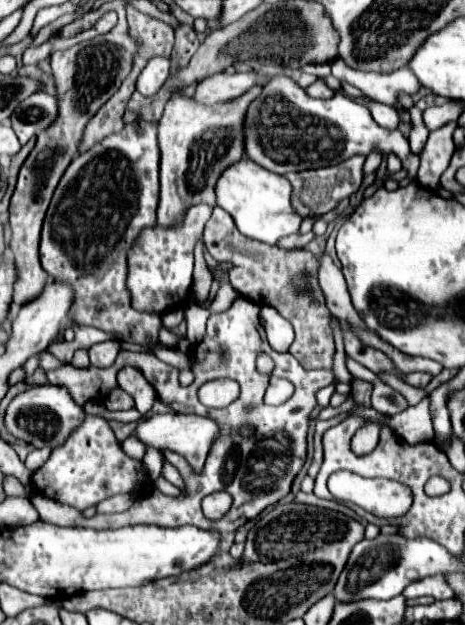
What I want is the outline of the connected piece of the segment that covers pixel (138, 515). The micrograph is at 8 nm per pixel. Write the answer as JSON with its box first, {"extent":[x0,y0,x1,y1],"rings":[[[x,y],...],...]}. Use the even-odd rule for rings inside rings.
{"extent":[30,297,336,551],"rings":[[[238,297],[226,311],[222,313],[212,313],[208,319],[208,331],[202,343],[198,343],[192,353],[192,371],[196,375],[194,383],[190,387],[180,387],[178,369],[162,363],[158,357],[150,353],[130,353],[130,351],[120,351],[114,365],[106,369],[98,367],[88,367],[88,369],[74,369],[72,365],[64,365],[56,371],[48,371],[48,381],[50,385],[62,385],[70,391],[74,401],[78,405],[84,405],[86,401],[100,401],[108,391],[112,391],[116,383],[116,373],[124,365],[134,365],[144,373],[144,377],[154,383],[154,389],[160,397],[162,403],[170,405],[176,413],[196,413],[214,419],[220,425],[220,441],[216,441],[208,453],[208,459],[204,463],[202,473],[194,473],[186,459],[170,449],[163,451],[164,457],[180,471],[186,491],[184,497],[174,499],[162,495],[158,489],[154,489],[148,497],[142,497],[140,501],[134,501],[134,505],[124,511],[124,513],[112,513],[112,515],[94,515],[90,519],[82,517],[80,511],[62,505],[58,501],[52,501],[42,495],[34,495],[30,501],[40,513],[42,521],[54,523],[54,525],[82,525],[82,527],[94,527],[94,529],[106,529],[106,527],[124,527],[124,525],[136,525],[136,523],[152,523],[152,525],[164,525],[164,527],[182,527],[182,525],[196,525],[200,529],[218,529],[222,533],[222,545],[220,551],[228,551],[232,541],[234,541],[234,531],[244,525],[246,521],[258,517],[266,507],[278,503],[282,497],[290,493],[292,481],[298,475],[298,471],[304,465],[306,459],[306,431],[308,431],[308,415],[316,405],[316,391],[332,385],[336,381],[332,369],[304,369],[296,357],[290,353],[276,353],[270,349],[262,323],[260,323],[260,305],[254,301],[248,301],[246,297]],[[268,353],[274,361],[276,367],[272,375],[280,375],[296,387],[294,395],[280,407],[268,407],[264,403],[264,393],[268,387],[268,375],[262,375],[256,369],[256,355]],[[214,377],[228,377],[240,383],[240,397],[230,403],[228,407],[219,410],[210,410],[198,401],[198,389],[206,383],[212,381]],[[242,425],[252,425],[254,427],[254,437],[256,441],[244,441],[238,437],[238,431]],[[216,491],[226,491],[232,495],[232,507],[226,517],[222,519],[208,519],[202,517],[200,501],[208,493]]]}

